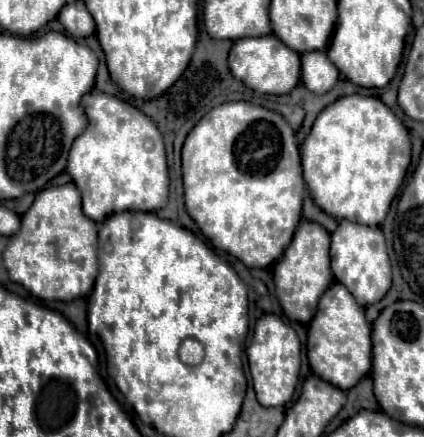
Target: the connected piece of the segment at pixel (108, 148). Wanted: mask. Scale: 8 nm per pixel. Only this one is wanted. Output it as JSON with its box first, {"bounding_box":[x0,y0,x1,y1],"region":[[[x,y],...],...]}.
{"bounding_box":[66,90,168,222],"region":[[[98,90],[82,98],[82,110],[88,124],[70,148],[66,172],[82,192],[84,214],[102,222],[112,212],[156,212],[164,208],[168,204],[168,168],[158,126],[138,108]]]}

